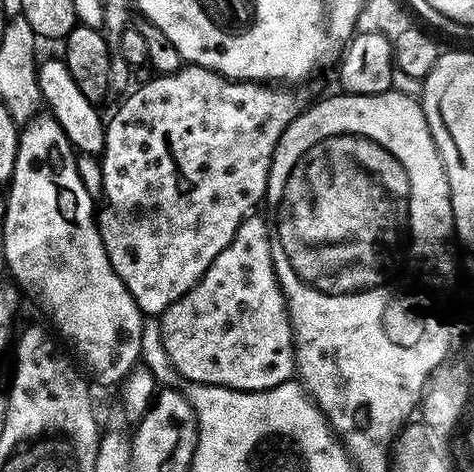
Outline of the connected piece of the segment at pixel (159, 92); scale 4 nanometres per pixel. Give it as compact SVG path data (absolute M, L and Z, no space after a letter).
M184 65L179 70L168 75L156 74L155 79L143 83L135 92L132 90L126 96L127 100L111 115L111 120L106 120L104 133L104 147L101 158L98 160L101 177L103 178L102 202L107 202L107 208L100 210L97 215L99 224L99 236L103 242L105 253L125 289L135 298L139 310L147 317L158 317L164 309L173 305L185 292L195 288L195 283L213 265L217 253L233 241L239 226L256 210L255 207L264 202L267 194L267 175L271 172L271 162L275 156L275 147L279 144L279 138L285 133L285 129L294 119L306 111L309 106L309 98L303 89L292 89L287 85L268 85L265 83L249 83L242 79L227 79L216 71L210 71L204 67L192 67Z

